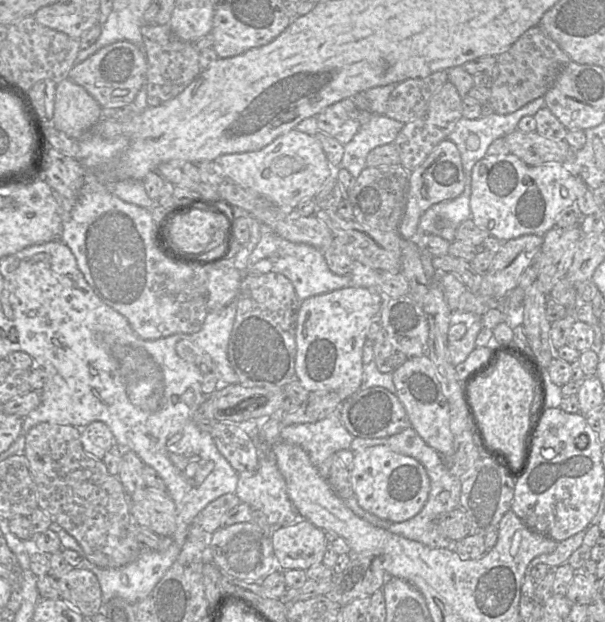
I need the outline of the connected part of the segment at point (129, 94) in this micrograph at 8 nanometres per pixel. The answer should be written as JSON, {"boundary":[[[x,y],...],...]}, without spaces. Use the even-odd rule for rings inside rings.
{"boundary":[[[117,41],[75,64],[68,78],[83,87],[102,108],[114,108],[133,103],[145,85],[146,74],[147,61],[142,49],[129,41]]]}

